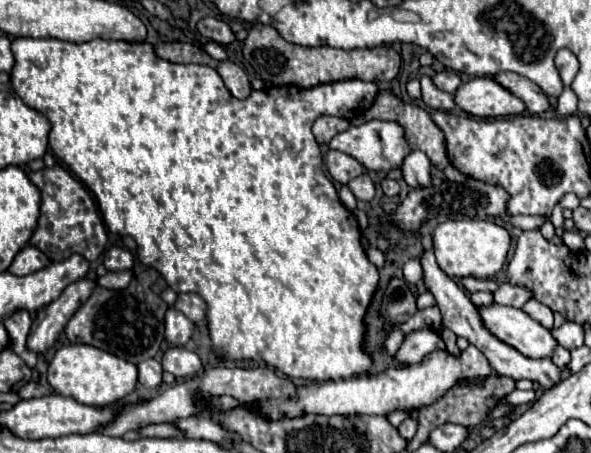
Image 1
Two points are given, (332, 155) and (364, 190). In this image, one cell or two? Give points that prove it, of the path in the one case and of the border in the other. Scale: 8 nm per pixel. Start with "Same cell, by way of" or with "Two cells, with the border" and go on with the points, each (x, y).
Two cells, with the border (347, 185), (349, 183), (349, 180), (354, 180), (357, 176), (360, 176), (362, 173), (366, 171)

